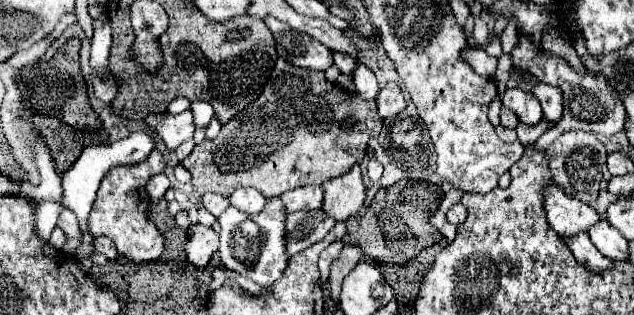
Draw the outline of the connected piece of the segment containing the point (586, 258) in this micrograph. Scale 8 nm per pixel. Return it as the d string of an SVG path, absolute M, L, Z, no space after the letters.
M580 232L576 236L570 236L568 240L564 240L566 246L570 248L570 252L574 254L576 262L580 262L582 266L586 266L592 272L602 272L606 268L612 266L612 260L608 260L606 256L602 256L598 252L598 248L590 242L586 232Z

